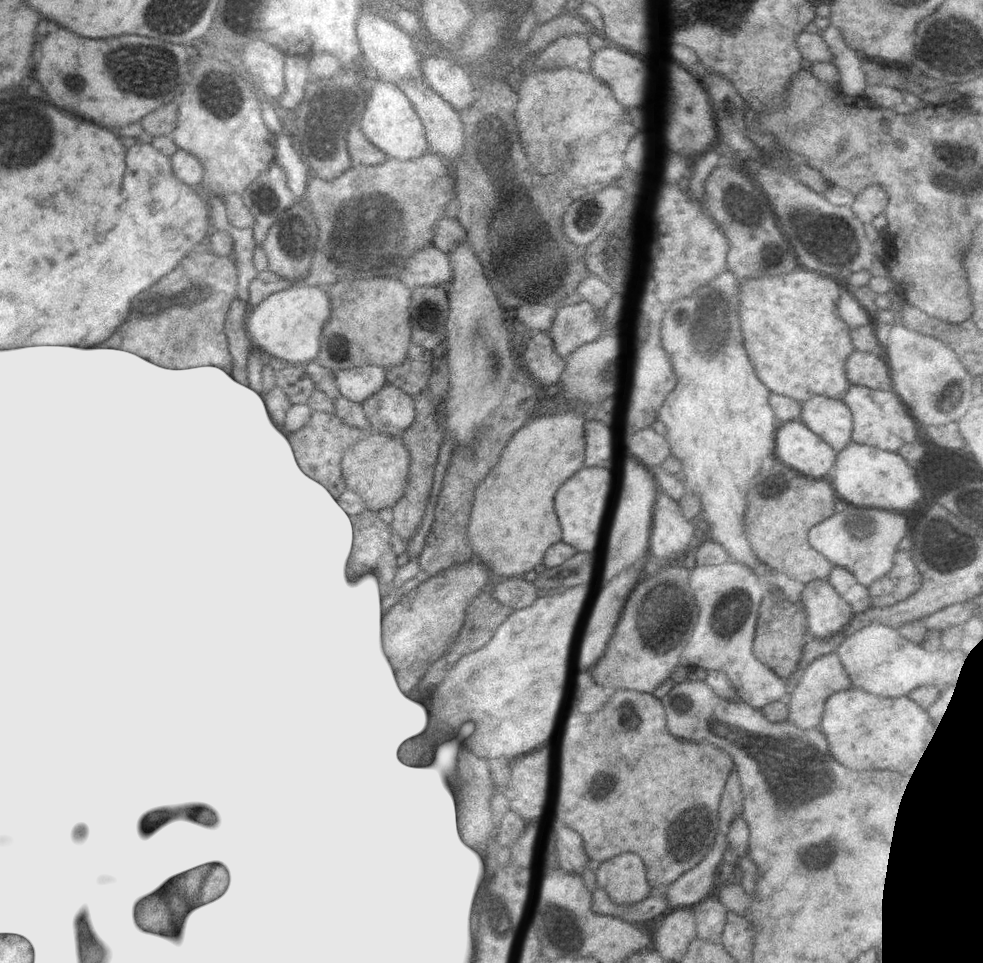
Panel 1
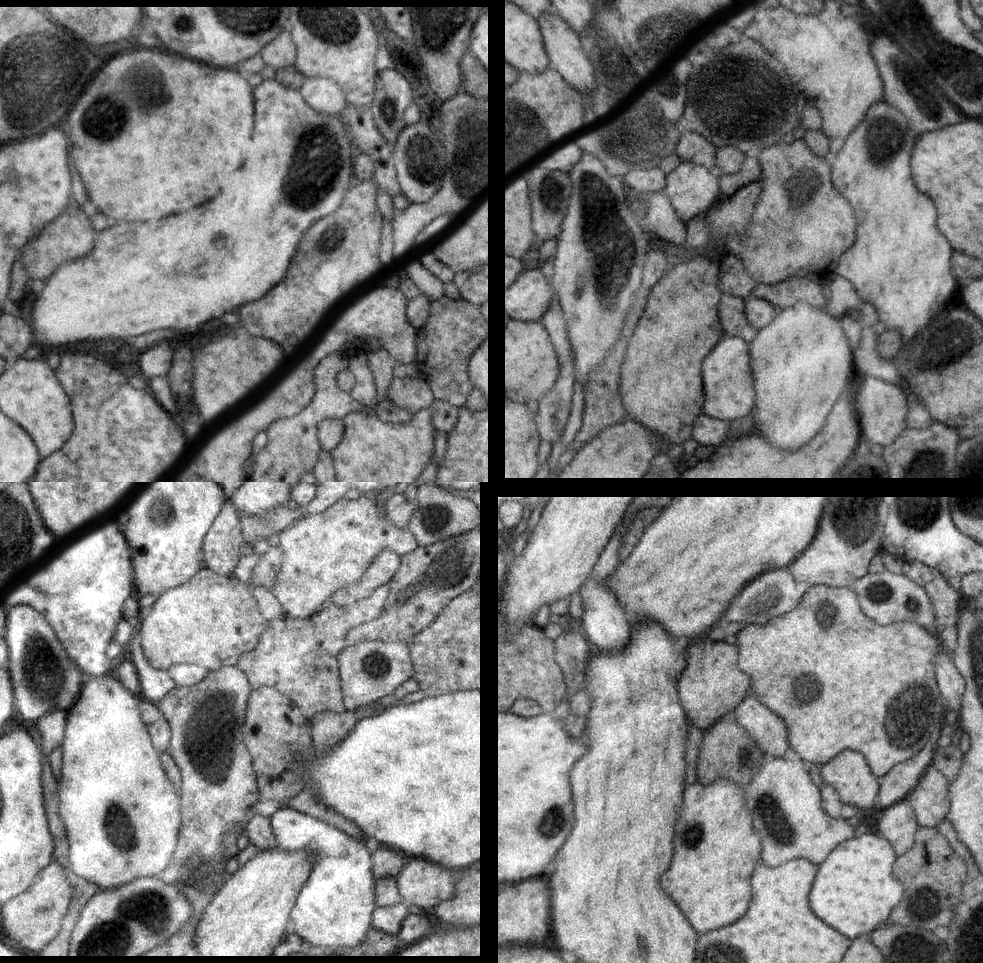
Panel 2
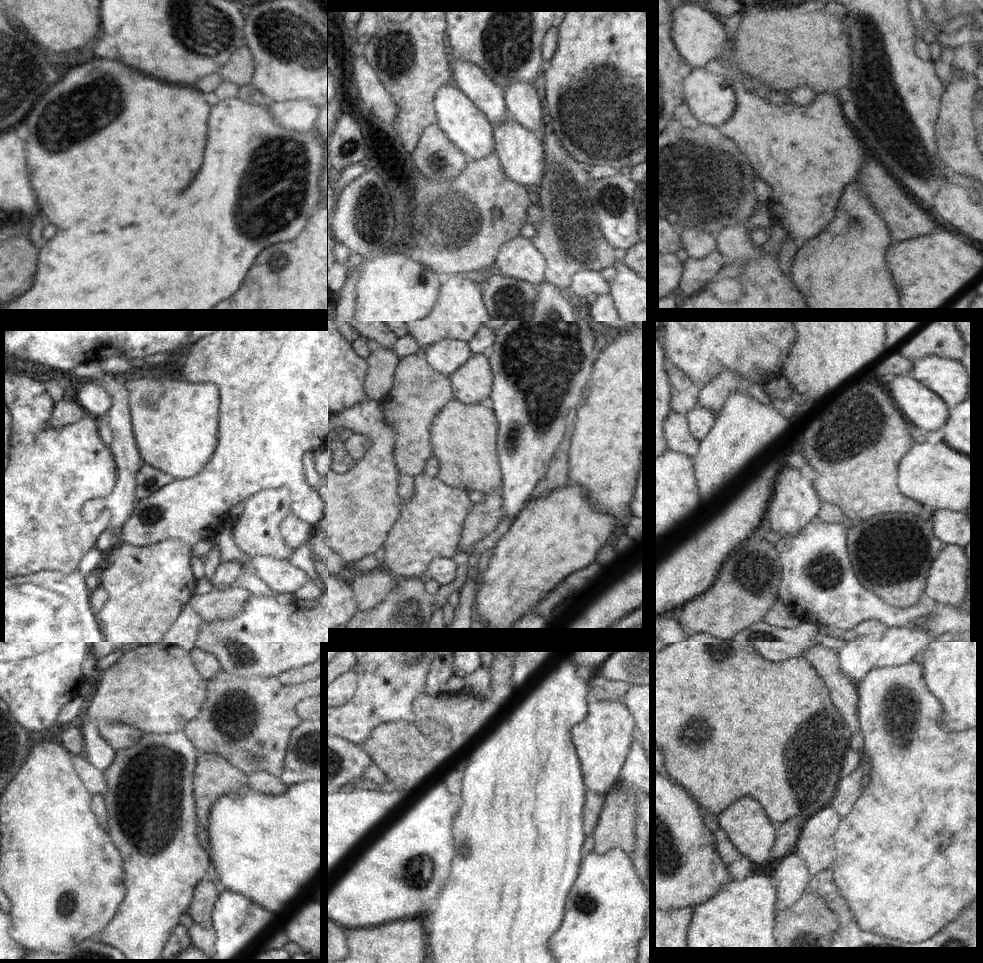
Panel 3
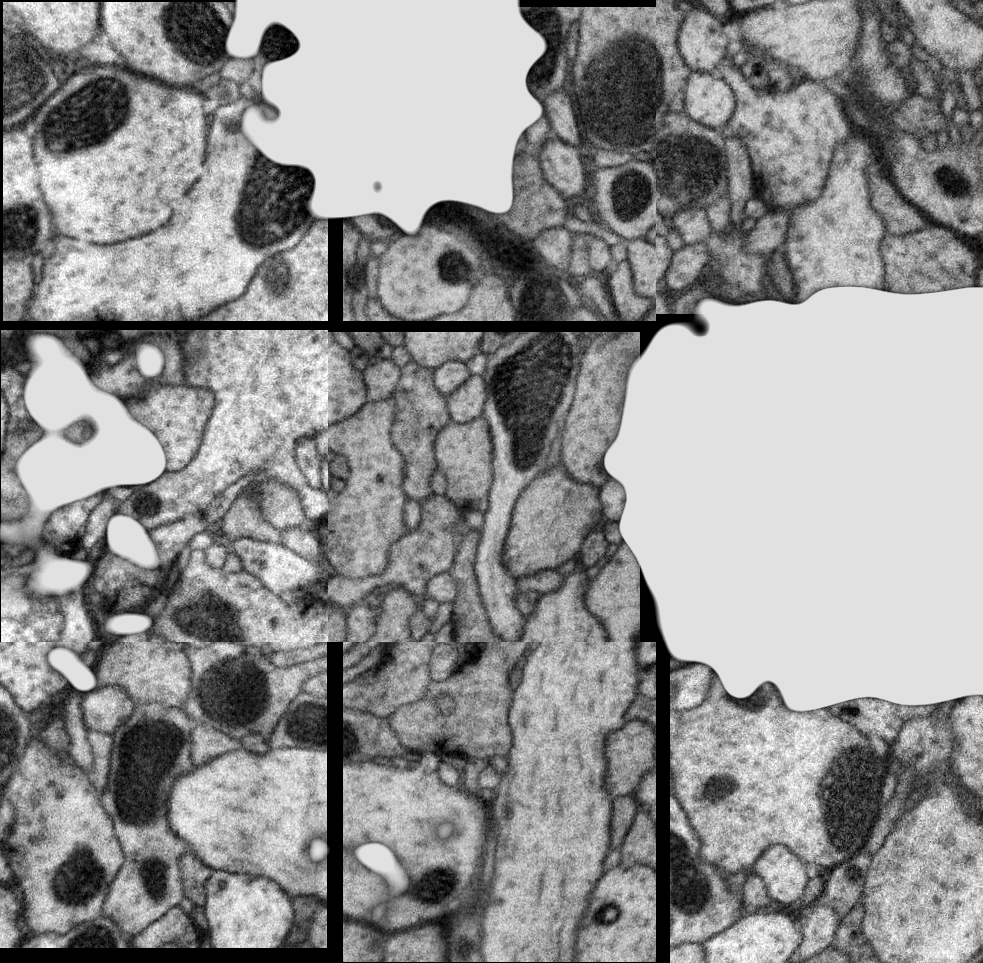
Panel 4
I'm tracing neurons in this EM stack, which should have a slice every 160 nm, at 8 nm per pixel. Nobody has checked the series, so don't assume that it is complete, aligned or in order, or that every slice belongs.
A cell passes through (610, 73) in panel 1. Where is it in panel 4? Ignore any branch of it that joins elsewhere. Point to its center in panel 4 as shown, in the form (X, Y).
(702, 42)

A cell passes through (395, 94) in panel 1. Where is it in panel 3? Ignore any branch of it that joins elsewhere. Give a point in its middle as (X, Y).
(467, 127)

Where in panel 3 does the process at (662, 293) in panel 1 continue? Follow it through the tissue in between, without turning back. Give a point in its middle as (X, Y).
(807, 154)

